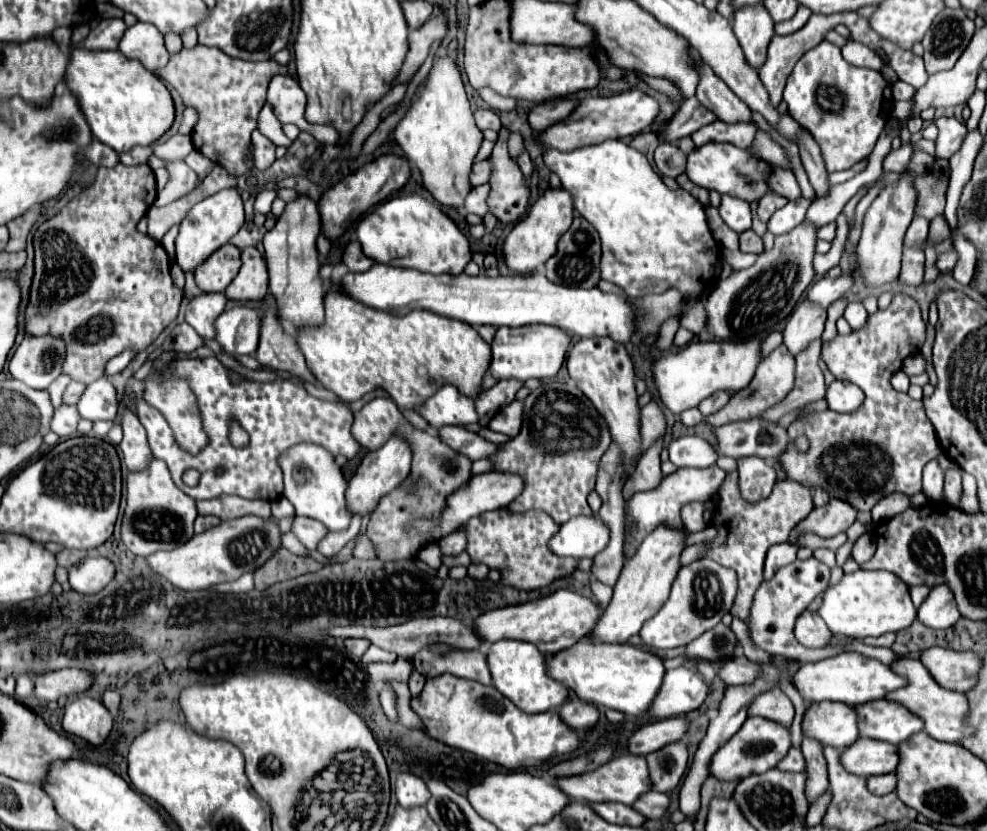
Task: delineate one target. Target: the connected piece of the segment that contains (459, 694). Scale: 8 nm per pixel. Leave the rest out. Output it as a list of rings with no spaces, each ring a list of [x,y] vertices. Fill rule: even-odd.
[[[451,673],[427,679],[423,691],[417,697],[411,697],[411,709],[419,715],[425,731],[433,739],[479,755],[505,769],[541,765],[541,761],[547,761],[553,755],[565,755],[577,749],[575,731],[567,729],[565,723],[559,723],[555,713],[523,713],[495,687],[461,679]]]

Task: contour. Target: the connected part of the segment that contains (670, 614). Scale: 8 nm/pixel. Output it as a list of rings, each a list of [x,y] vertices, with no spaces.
[[[697,559],[681,567],[673,583],[671,597],[659,609],[657,615],[645,621],[639,635],[643,643],[653,649],[673,649],[689,645],[699,635],[715,627],[721,621],[721,617],[731,611],[735,595],[737,595],[737,575],[733,569],[723,567],[713,559]]]

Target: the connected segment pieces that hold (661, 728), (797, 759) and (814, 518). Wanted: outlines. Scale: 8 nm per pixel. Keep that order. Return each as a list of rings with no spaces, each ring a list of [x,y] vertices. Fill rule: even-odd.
[[[679,717],[659,719],[655,723],[641,727],[639,731],[635,731],[635,735],[627,743],[627,751],[631,755],[647,755],[667,743],[673,743],[673,741],[685,737],[685,731],[687,731],[685,719],[679,719]]]
[[[789,749],[787,755],[781,759],[781,763],[777,763],[777,767],[781,771],[805,771],[805,759],[801,755],[799,749]]]
[[[829,499],[827,505],[823,507],[815,507],[811,511],[811,515],[807,515],[807,519],[803,519],[803,523],[799,523],[799,527],[795,527],[795,531],[791,533],[791,543],[795,543],[799,533],[811,531],[819,537],[833,537],[841,531],[847,531],[855,519],[857,519],[857,509],[843,501],[843,499]]]

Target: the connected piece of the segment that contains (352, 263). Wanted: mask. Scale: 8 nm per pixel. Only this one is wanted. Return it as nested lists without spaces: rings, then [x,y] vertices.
[[[353,241],[353,243],[347,245],[347,249],[345,249],[345,253],[343,253],[343,263],[349,267],[349,271],[353,271],[353,273],[363,273],[363,271],[367,271],[375,261],[361,251],[361,243],[359,243],[359,241]]]

